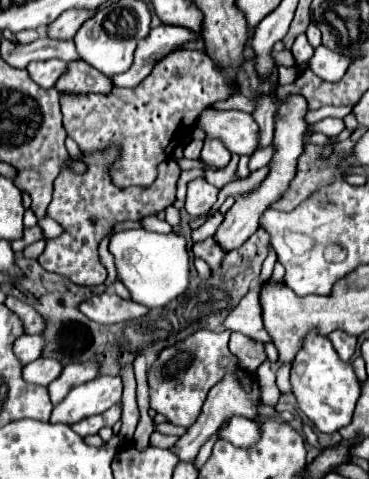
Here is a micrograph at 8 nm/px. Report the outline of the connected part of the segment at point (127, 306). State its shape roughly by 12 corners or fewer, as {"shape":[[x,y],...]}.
{"shape":[[97,294],[79,304],[93,322],[115,324],[147,314],[117,294]]}

